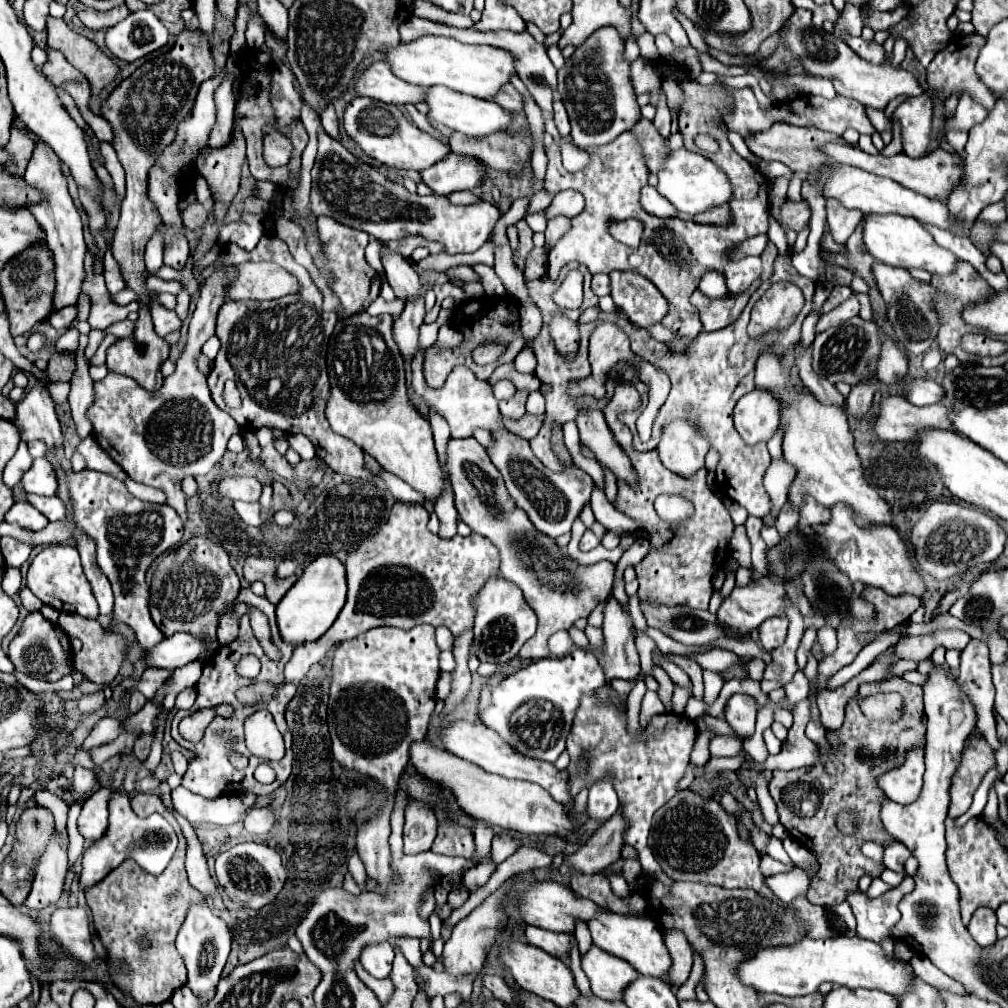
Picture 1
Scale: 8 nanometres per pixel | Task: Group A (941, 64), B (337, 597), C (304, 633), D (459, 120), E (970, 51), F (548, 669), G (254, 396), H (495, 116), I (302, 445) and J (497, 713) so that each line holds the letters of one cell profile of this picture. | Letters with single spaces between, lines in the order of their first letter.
A E
B C
D H
F J
G
I

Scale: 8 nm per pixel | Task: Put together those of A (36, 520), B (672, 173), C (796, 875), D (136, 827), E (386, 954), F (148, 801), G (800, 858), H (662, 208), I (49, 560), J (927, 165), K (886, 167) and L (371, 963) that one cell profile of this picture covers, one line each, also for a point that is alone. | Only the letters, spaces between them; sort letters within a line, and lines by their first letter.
A
B
C
D
E L
F
G
H
I
J K

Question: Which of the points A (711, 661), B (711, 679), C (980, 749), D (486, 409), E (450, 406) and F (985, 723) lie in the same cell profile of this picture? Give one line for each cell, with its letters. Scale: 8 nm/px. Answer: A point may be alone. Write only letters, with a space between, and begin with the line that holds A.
A
B
C
D E
F

